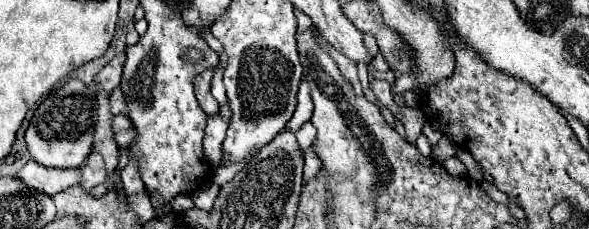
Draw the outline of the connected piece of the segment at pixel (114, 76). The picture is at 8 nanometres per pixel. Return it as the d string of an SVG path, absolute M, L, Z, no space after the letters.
M119 53L117 57L113 57L95 77L97 85L101 85L107 93L111 93L115 87L119 87L121 83L121 73L123 73L123 65L125 65L125 53Z

